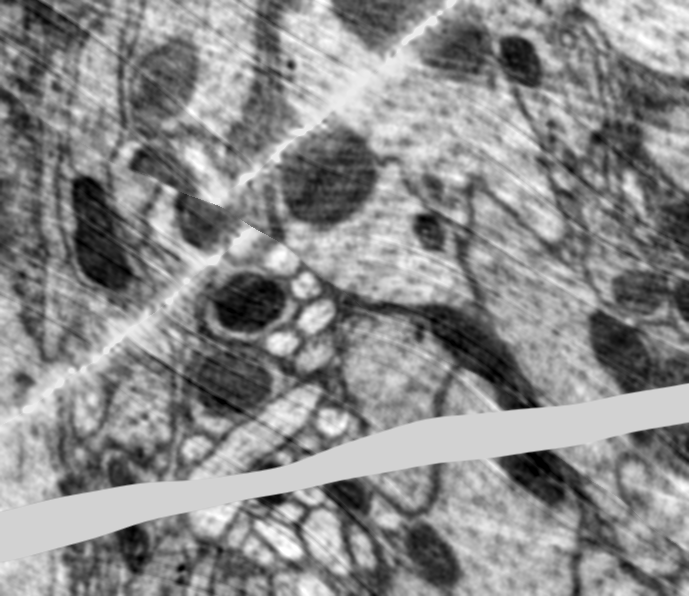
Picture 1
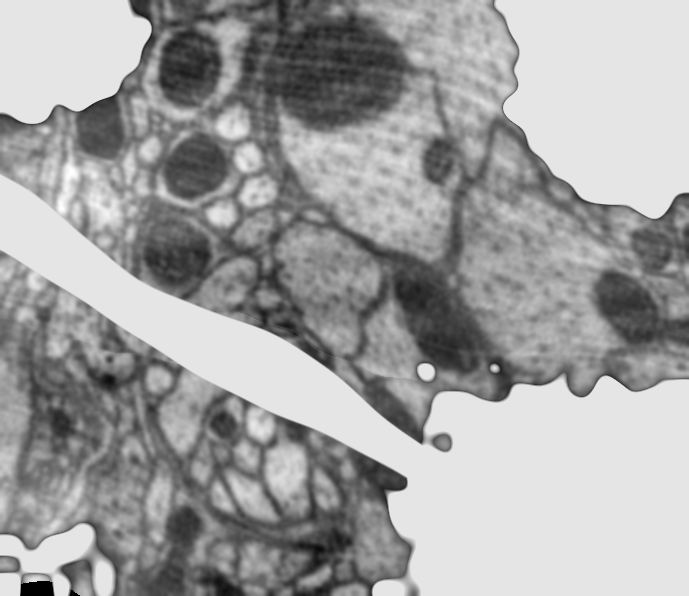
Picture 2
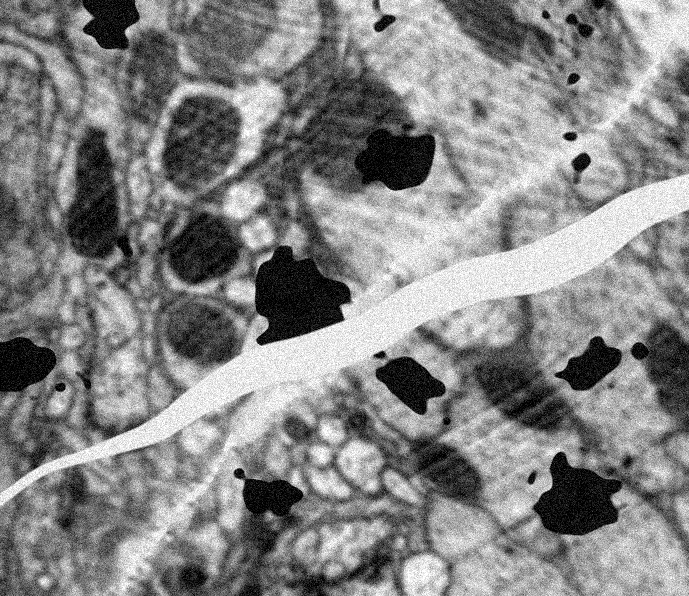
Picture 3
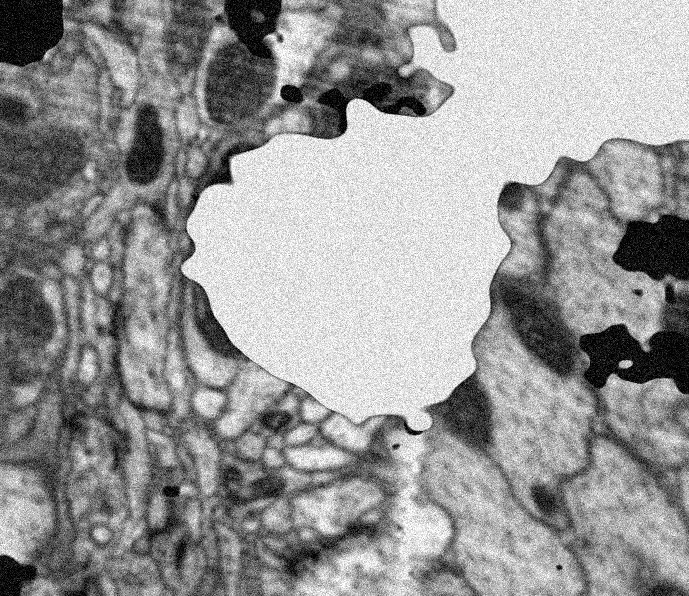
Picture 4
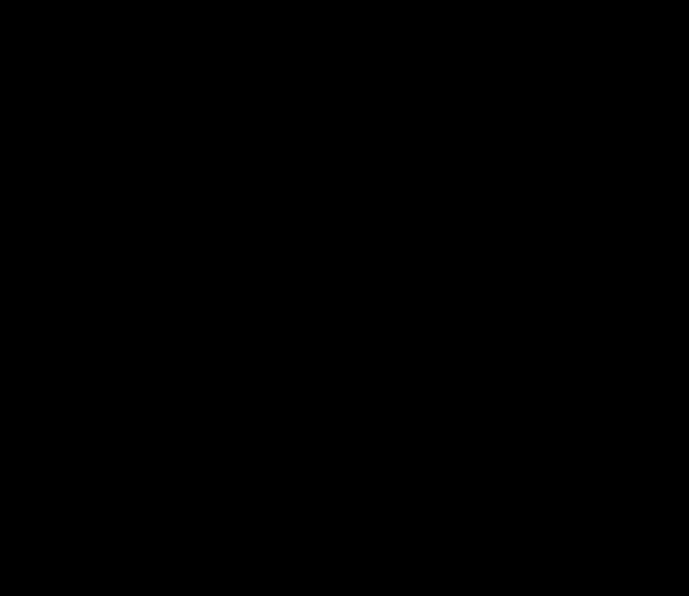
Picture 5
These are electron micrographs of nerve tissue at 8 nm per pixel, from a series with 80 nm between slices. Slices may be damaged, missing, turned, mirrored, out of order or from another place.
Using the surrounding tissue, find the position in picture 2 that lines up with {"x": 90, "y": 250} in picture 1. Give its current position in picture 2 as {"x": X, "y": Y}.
{"x": 89, "y": 123}

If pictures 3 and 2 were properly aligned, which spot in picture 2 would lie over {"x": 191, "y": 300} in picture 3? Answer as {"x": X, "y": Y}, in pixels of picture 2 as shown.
{"x": 180, "y": 212}

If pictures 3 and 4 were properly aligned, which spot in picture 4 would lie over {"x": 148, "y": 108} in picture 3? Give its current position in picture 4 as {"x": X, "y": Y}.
{"x": 187, "y": 67}

